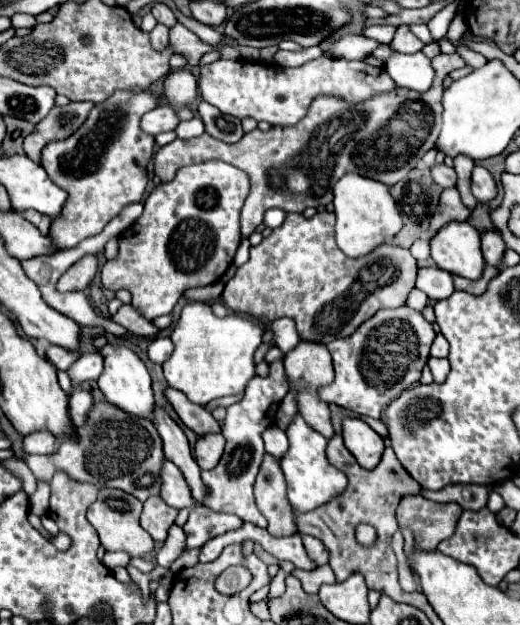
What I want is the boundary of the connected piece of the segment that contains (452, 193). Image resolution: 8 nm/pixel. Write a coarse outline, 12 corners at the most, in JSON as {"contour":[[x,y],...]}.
{"contour":[[445,189],[431,219],[427,241],[451,221],[465,221],[457,189]]}

